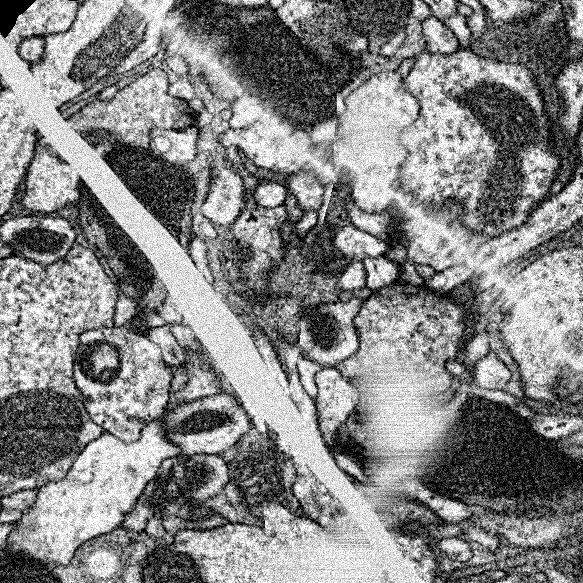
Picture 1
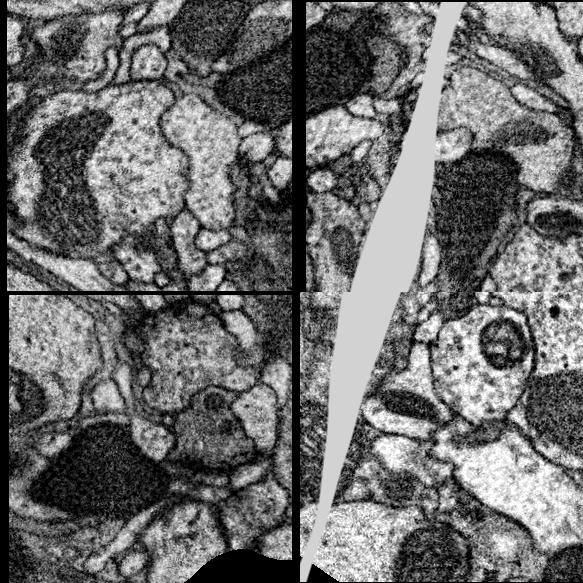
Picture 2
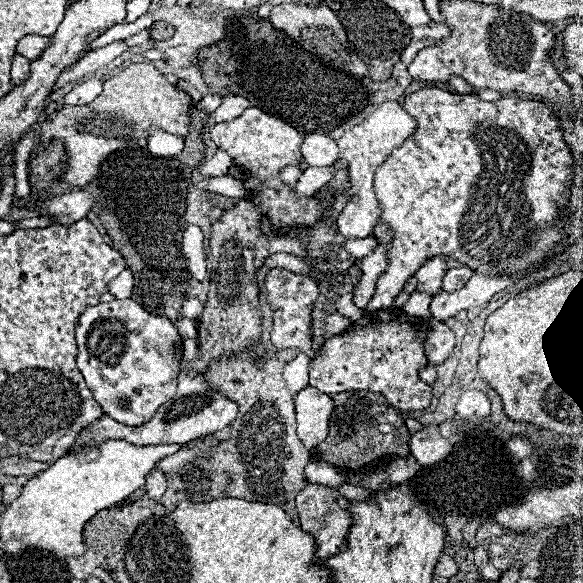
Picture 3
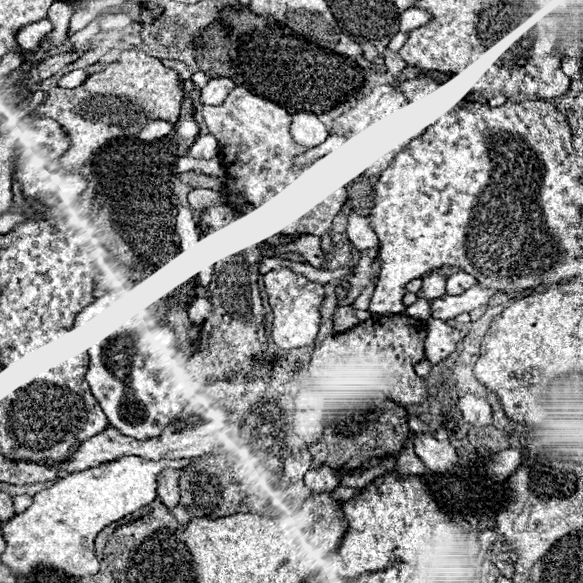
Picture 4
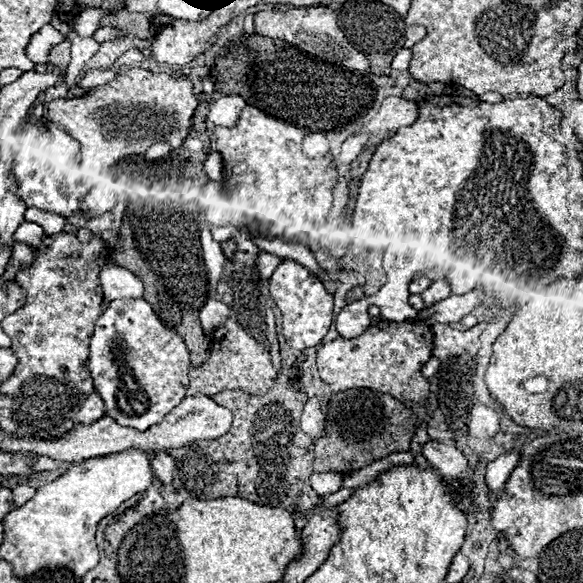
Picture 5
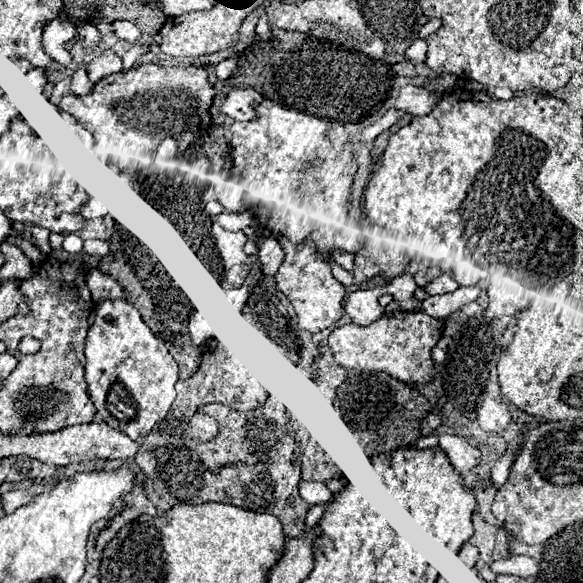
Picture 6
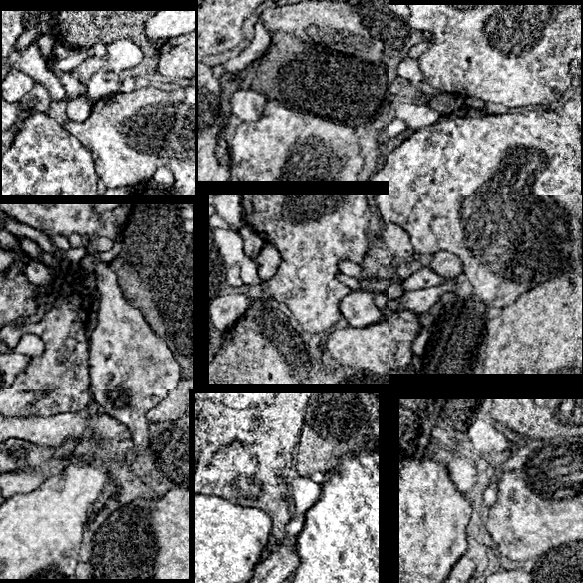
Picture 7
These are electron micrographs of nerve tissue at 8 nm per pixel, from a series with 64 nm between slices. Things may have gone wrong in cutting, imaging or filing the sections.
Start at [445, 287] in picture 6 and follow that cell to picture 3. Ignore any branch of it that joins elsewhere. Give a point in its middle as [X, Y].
[430, 277]

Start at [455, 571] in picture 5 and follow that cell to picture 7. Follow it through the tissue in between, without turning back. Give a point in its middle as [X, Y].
[464, 569]

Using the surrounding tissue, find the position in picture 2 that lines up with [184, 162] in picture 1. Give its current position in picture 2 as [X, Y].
[443, 159]

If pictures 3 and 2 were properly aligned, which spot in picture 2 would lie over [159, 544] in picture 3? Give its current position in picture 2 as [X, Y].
[441, 546]

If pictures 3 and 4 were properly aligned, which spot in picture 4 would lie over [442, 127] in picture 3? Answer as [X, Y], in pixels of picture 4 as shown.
[446, 132]

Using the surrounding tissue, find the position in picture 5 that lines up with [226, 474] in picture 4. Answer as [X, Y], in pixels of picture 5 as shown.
[221, 462]

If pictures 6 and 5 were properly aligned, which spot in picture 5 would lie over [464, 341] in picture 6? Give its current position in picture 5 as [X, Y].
[455, 353]

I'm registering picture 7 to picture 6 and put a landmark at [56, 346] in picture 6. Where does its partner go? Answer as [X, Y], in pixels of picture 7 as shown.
[55, 347]

